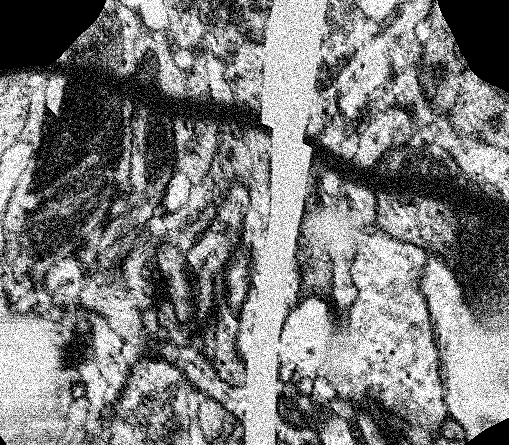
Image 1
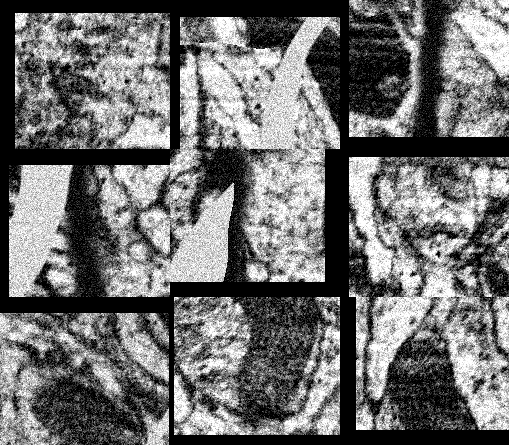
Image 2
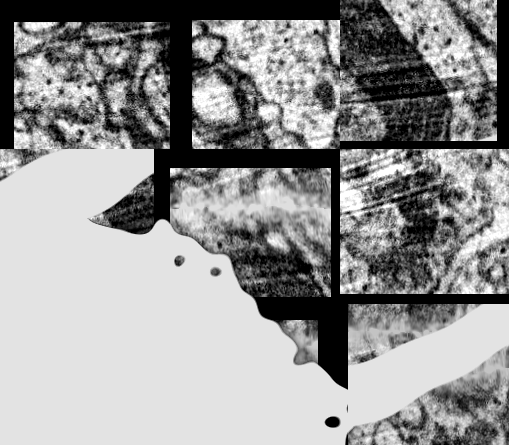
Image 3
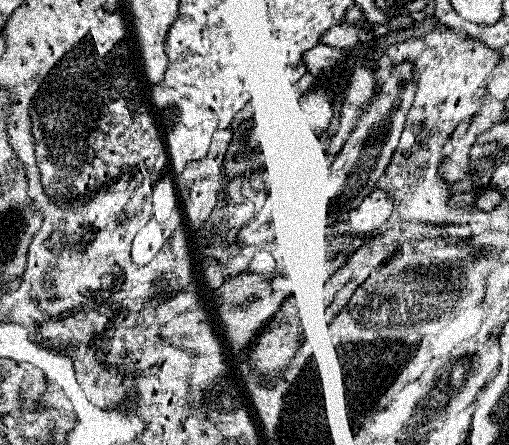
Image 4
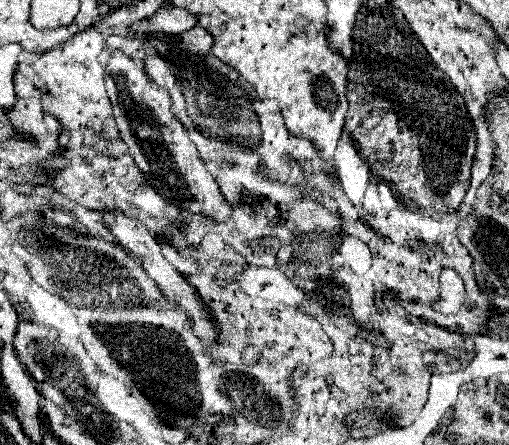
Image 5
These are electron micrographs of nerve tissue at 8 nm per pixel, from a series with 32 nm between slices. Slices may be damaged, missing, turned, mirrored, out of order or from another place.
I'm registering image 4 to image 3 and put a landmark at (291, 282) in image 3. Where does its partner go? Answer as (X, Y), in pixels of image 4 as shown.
(385, 289)

